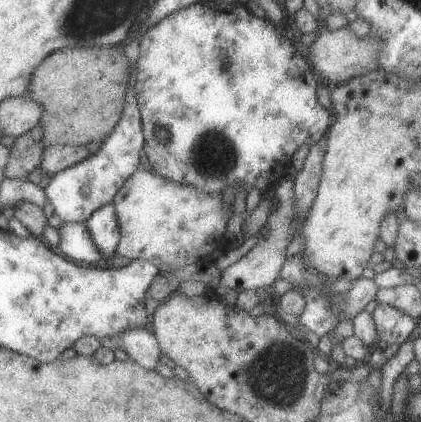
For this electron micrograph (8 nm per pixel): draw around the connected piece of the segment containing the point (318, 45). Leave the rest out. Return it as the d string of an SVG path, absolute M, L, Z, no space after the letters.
M349 26L341 27L335 30L324 30L317 35L313 44L308 47L309 61L317 74L328 84L336 85L343 83L357 75L376 70L375 66L378 59L378 49L380 44L373 35L367 33L364 36L356 36Z

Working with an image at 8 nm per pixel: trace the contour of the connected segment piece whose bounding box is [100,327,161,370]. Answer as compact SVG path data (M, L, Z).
M132 328L129 331L120 332L120 335L103 337L100 340L101 347L124 350L139 366L147 370L154 370L155 363L161 353L157 339L149 330Z

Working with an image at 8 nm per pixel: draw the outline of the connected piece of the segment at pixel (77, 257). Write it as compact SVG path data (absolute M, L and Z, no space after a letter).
M63 223L58 233L60 236L58 248L69 260L95 264L101 259L100 252L97 252L84 223Z

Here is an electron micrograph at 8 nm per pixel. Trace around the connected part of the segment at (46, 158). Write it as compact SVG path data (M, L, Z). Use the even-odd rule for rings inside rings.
M49 145L42 150L39 166L28 172L25 178L42 187L60 170L79 162L92 153L84 145Z

